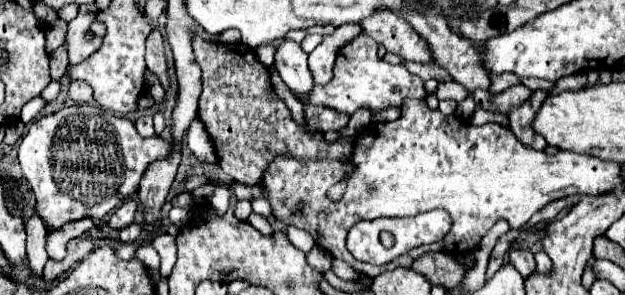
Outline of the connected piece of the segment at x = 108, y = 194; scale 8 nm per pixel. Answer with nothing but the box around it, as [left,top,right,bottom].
[19,104,171,230]

